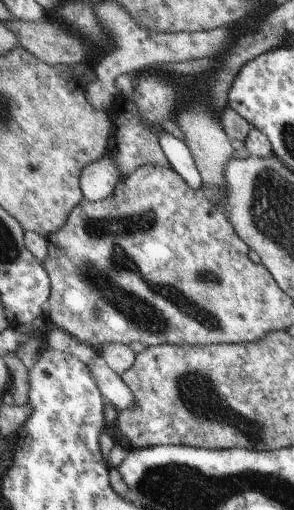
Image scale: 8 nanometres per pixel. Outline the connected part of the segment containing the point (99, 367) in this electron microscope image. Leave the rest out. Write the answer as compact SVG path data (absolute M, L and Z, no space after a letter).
M100 354L88 367L103 391L104 397L108 398L117 413L130 410L137 403L132 390L123 382L121 376L107 366Z

